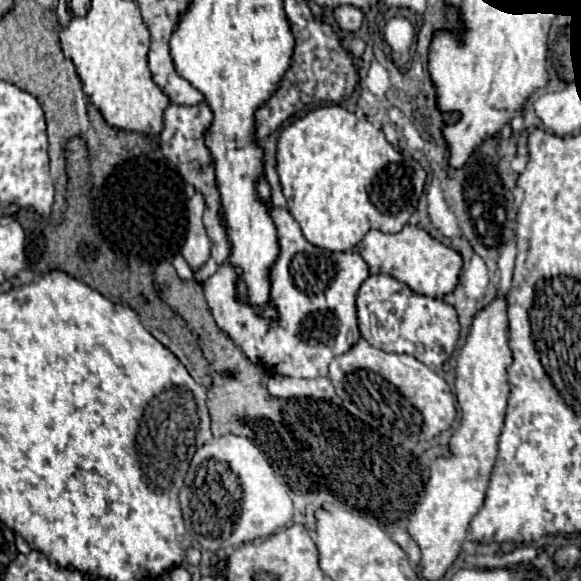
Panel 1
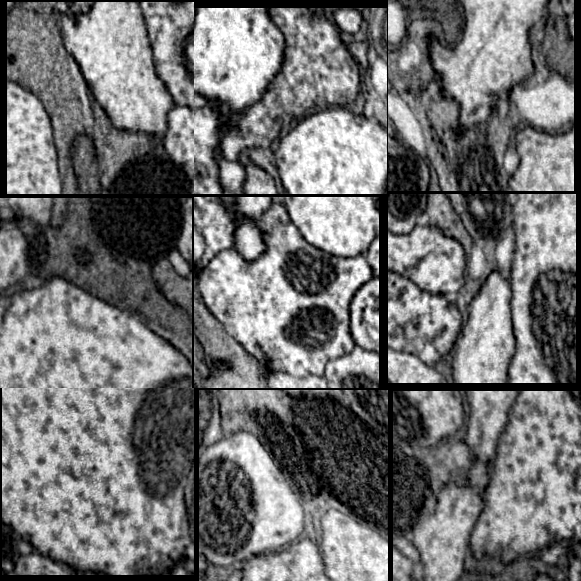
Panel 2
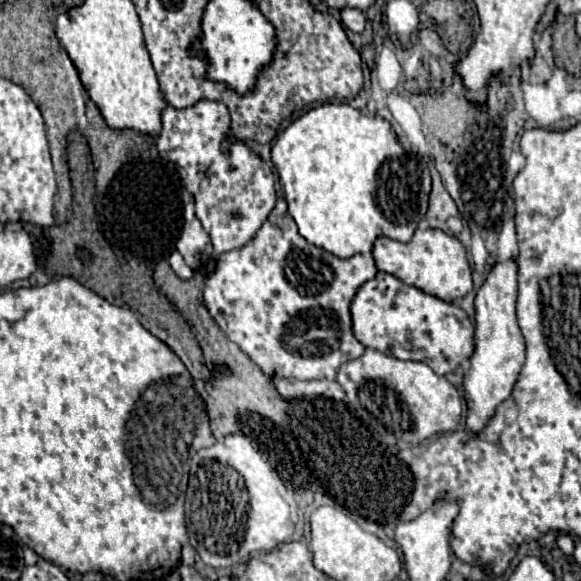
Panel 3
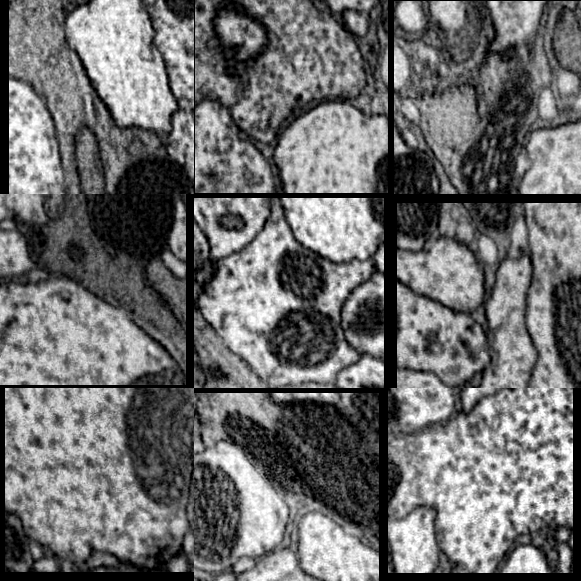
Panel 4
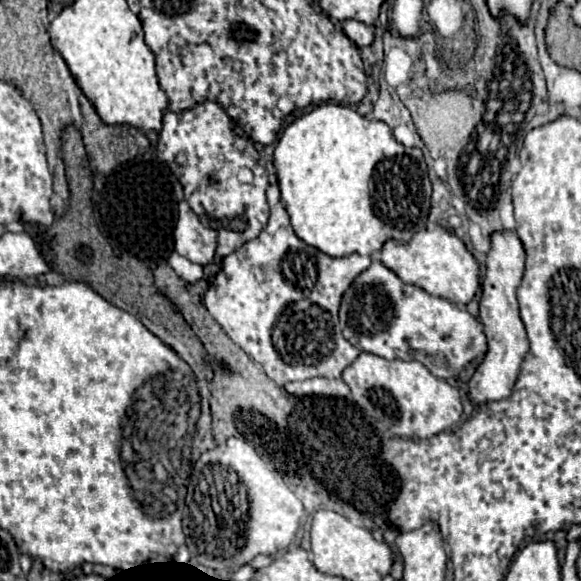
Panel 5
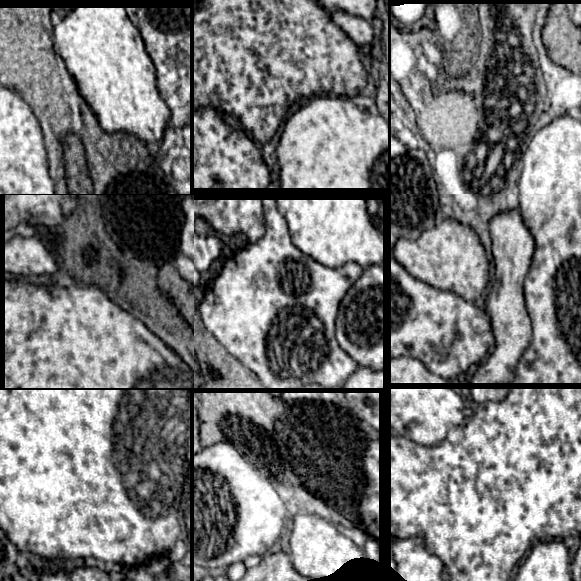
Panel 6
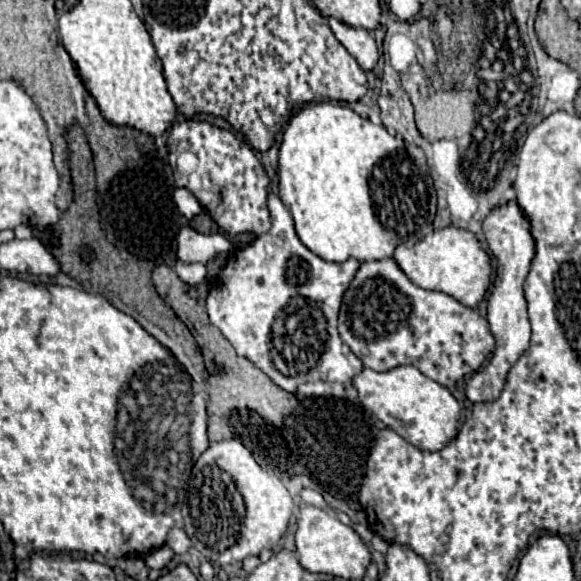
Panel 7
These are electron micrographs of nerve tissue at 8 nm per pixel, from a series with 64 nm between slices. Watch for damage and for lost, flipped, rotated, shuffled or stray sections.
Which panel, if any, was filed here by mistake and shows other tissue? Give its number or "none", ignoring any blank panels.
none

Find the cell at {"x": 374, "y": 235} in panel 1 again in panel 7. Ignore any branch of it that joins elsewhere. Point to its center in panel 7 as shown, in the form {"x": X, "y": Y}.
{"x": 451, "y": 261}

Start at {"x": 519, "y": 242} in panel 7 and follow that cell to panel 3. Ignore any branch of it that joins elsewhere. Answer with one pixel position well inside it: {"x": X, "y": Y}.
{"x": 500, "y": 347}

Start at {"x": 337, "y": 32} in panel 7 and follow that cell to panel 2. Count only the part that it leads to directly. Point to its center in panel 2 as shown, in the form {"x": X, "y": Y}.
{"x": 351, "y": 21}

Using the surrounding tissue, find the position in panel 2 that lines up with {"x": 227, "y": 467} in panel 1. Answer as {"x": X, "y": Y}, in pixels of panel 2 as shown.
{"x": 238, "y": 471}

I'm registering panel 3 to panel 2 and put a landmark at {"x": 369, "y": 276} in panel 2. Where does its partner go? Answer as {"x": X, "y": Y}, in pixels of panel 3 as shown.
{"x": 373, "y": 274}

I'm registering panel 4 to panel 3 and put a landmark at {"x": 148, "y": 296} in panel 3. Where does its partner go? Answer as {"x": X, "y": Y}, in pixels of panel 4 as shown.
{"x": 140, "y": 293}

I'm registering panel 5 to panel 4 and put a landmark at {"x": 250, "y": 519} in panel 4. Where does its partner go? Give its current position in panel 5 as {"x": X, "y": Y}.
{"x": 263, "y": 518}

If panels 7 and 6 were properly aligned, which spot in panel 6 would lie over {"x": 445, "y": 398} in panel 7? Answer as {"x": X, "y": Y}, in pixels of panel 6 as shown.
{"x": 449, "y": 399}

